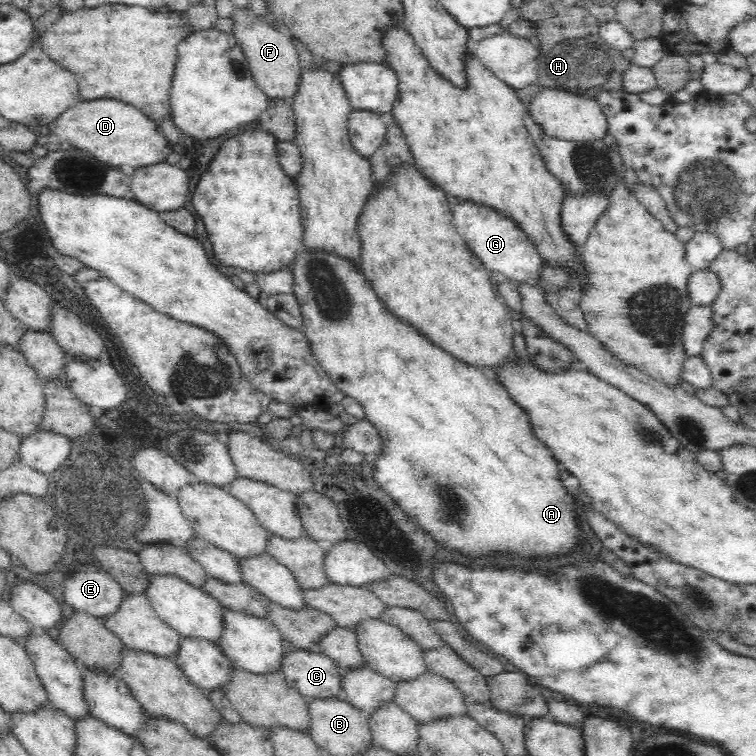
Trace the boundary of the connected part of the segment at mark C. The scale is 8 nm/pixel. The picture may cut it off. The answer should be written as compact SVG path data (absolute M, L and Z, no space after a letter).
M284 647L278 670L284 674L288 686L295 688L307 700L341 696L339 690L340 674L334 661L324 654L310 648Z

